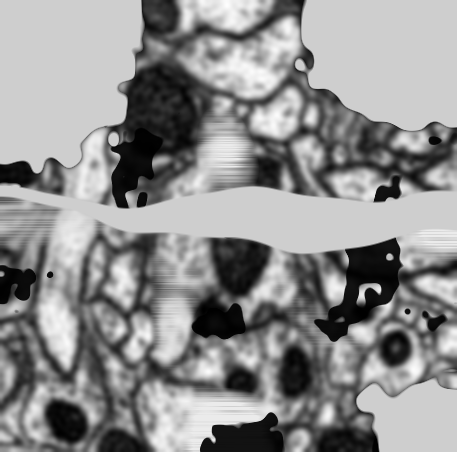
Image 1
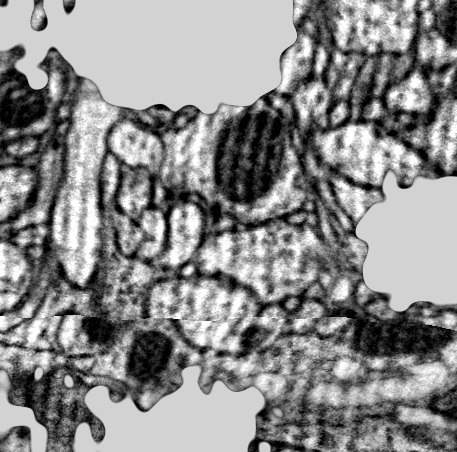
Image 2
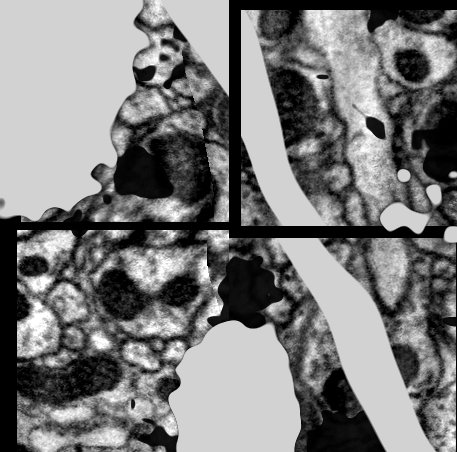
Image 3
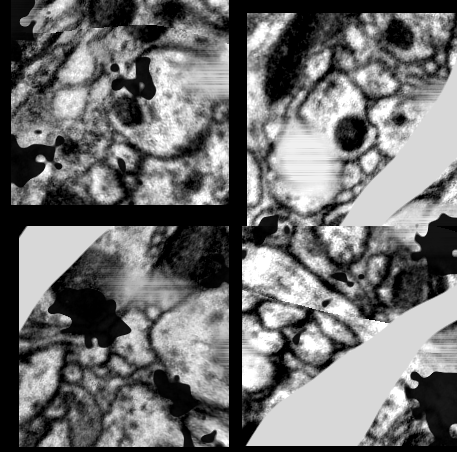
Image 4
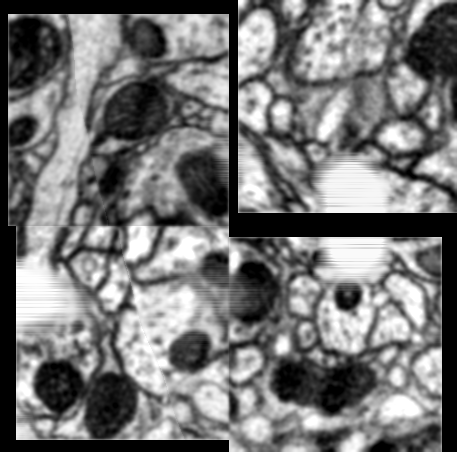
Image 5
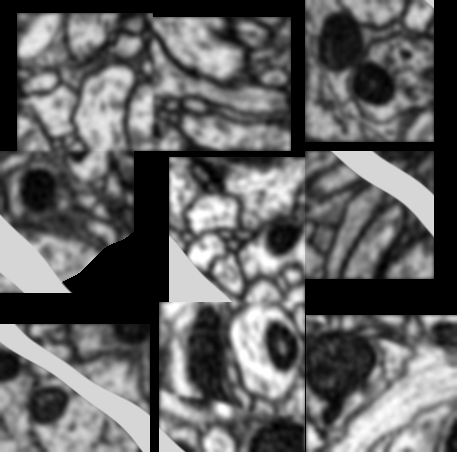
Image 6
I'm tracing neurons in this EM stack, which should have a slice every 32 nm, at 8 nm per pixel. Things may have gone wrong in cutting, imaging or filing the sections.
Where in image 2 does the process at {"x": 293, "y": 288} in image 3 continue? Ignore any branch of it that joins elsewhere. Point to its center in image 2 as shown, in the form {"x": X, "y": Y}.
{"x": 130, "y": 235}

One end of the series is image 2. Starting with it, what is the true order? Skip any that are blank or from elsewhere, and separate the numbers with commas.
2, 4, 1, 3, 5, 6

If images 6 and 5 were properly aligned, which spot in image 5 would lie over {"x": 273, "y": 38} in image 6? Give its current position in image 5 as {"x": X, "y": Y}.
{"x": 363, "y": 145}

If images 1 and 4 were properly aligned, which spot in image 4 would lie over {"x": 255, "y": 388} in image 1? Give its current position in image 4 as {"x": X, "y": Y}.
{"x": 182, "y": 191}

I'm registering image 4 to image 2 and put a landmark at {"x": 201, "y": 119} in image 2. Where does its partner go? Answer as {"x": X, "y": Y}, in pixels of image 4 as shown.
{"x": 144, "y": 254}

